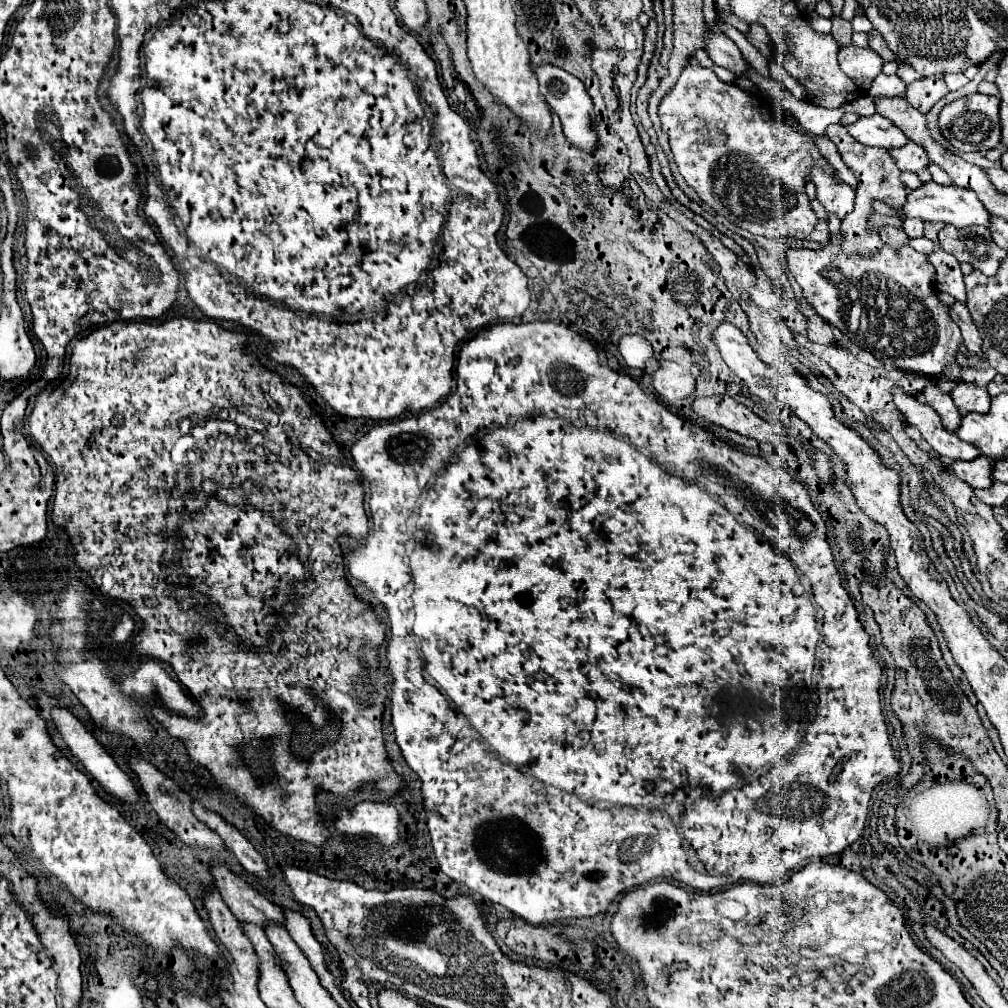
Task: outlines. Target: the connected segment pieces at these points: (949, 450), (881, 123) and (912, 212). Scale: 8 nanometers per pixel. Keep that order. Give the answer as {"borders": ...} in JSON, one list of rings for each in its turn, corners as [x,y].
{"borders":[[[[894,390],[894,400],[898,410],[906,416],[906,422],[916,426],[922,434],[922,438],[938,452],[938,456],[964,462],[964,460],[976,460],[982,452],[968,442],[962,442],[956,434],[948,434],[940,422],[940,416],[926,404],[920,404],[916,398]]],[[[874,114],[868,118],[860,118],[856,124],[848,126],[848,132],[866,146],[878,146],[878,148],[900,148],[908,142],[906,134],[888,118]]],[[[934,180],[924,182],[920,188],[916,188],[912,194],[908,194],[908,200],[902,208],[898,208],[904,218],[920,218],[920,220],[930,220],[930,222],[944,222],[952,224],[956,228],[968,228],[968,226],[986,226],[990,224],[990,214],[984,208],[984,204],[978,200],[978,196],[960,186],[940,186]]]]}

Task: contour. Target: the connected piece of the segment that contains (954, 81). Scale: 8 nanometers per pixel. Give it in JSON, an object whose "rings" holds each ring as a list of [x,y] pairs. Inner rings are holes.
{"rings":[[[946,74],[946,76],[944,76],[944,82],[948,90],[958,90],[962,88],[962,86],[966,86],[969,79],[964,76],[964,74]]]}

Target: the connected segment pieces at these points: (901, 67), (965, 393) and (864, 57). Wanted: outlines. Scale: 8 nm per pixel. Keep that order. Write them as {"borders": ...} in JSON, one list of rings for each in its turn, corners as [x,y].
{"borders":[[[[898,62],[898,70],[896,70],[896,76],[898,78],[902,78],[906,84],[910,84],[910,82],[914,82],[916,78],[920,78],[920,74],[916,74],[908,64],[902,64],[902,62]]],[[[960,382],[952,392],[950,392],[954,404],[958,406],[960,414],[970,414],[970,412],[978,412],[978,414],[986,414],[990,410],[990,394],[986,392],[986,388],[980,388],[974,382]]],[[[854,45],[840,48],[838,62],[844,74],[852,78],[856,84],[860,84],[860,90],[864,92],[872,84],[872,80],[868,78],[878,76],[882,68],[882,58],[874,50]]]]}

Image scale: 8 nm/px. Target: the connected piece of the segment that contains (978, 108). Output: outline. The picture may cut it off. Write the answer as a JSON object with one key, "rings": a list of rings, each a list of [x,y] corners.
{"rings":[[[968,94],[962,96],[950,104],[946,104],[940,110],[938,126],[942,136],[958,150],[958,152],[986,152],[990,148],[996,148],[1000,142],[1000,120],[998,120],[998,96],[986,96],[986,94]]]}

